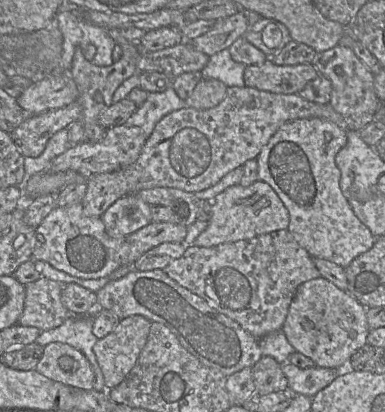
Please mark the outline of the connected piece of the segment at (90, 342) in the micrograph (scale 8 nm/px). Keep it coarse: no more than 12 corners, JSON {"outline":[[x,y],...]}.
{"outline":[[70,315],[41,331],[35,342],[68,344],[81,351],[95,374],[94,389],[107,391],[93,351],[93,316]]}

